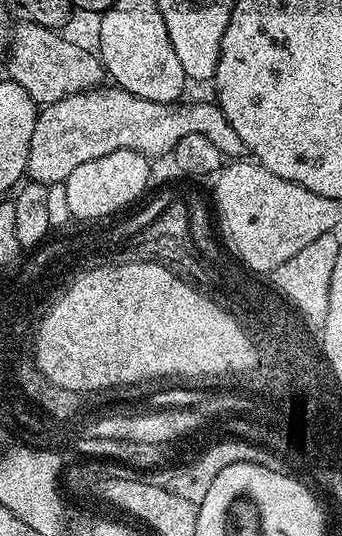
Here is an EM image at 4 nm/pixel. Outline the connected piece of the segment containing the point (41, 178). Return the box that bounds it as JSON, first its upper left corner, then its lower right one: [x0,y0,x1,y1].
[26,84,248,184]

